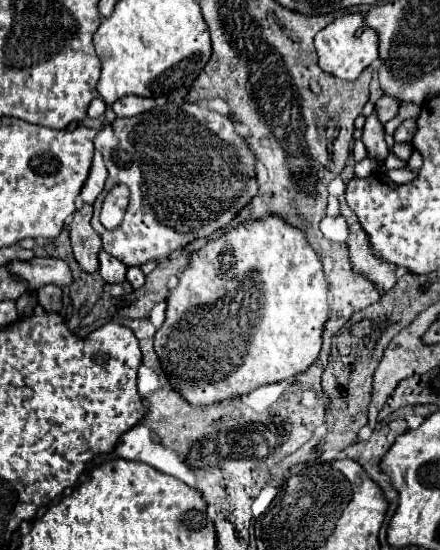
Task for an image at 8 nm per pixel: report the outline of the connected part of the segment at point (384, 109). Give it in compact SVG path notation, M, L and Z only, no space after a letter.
M383 96L381 100L377 100L375 102L375 110L377 110L377 114L379 114L379 120L385 124L385 122L389 122L391 118L395 118L397 116L397 112L399 112L399 100L393 100L393 96Z

